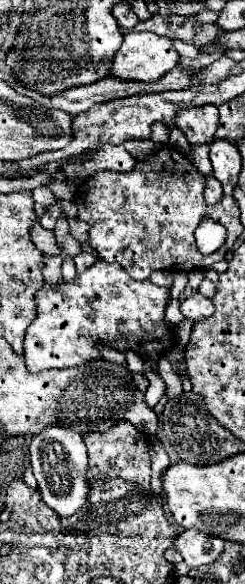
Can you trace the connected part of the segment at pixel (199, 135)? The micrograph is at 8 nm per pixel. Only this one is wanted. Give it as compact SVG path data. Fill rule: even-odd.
M203 105L199 109L183 109L177 117L177 127L187 137L189 145L209 145L215 137L215 129L219 125L217 107L215 105Z

